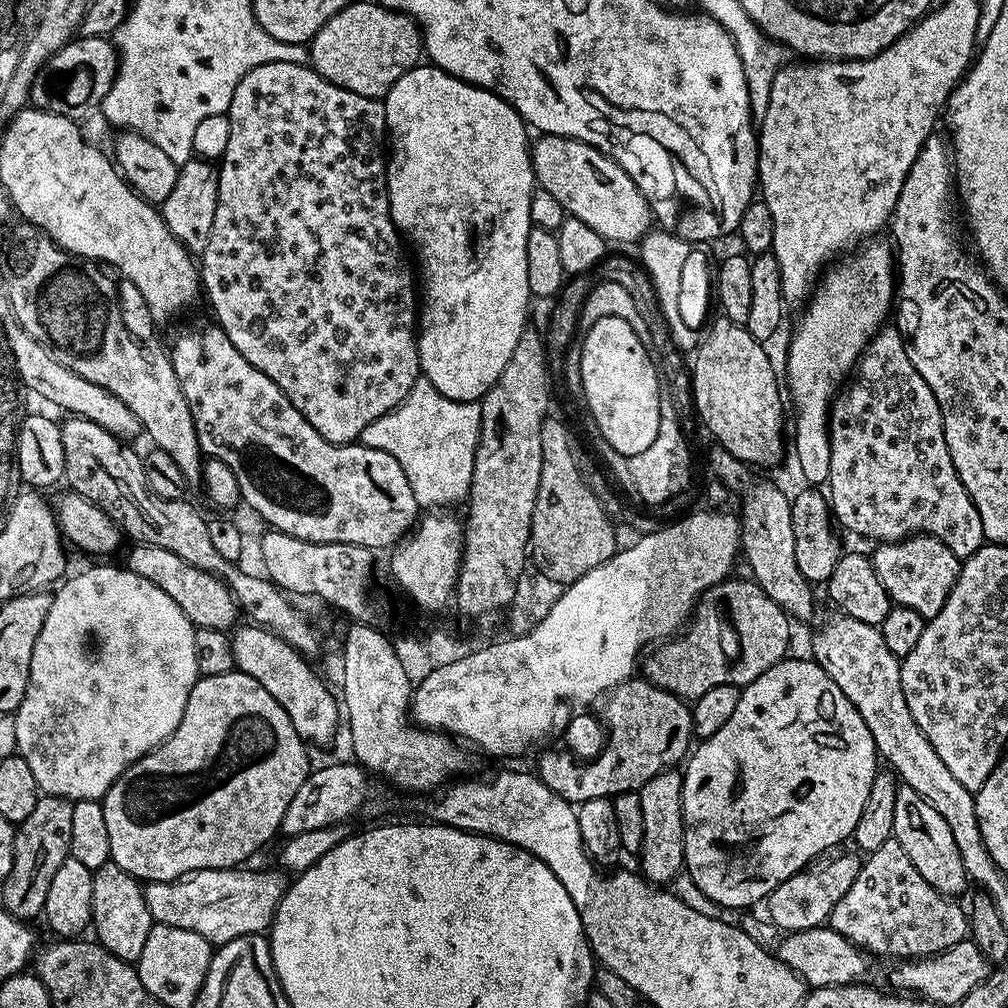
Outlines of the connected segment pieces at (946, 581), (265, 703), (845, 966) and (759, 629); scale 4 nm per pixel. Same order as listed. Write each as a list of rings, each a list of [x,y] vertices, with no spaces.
[[[909,536],[906,540],[895,542],[884,542],[879,545],[876,553],[871,553],[870,559],[882,586],[886,586],[886,594],[892,599],[893,605],[901,604],[918,610],[925,618],[936,616],[946,606],[946,598],[950,590],[956,585],[956,579],[960,573],[961,557],[955,554],[944,545],[938,538],[933,536]]]
[[[233,670],[226,674],[214,674],[213,676],[200,676],[197,679],[194,690],[190,690],[190,698],[186,698],[186,710],[182,714],[182,722],[178,722],[178,730],[170,734],[153,752],[148,752],[138,762],[134,762],[122,775],[110,786],[110,790],[102,798],[104,813],[106,814],[106,827],[110,834],[111,863],[122,866],[141,882],[153,880],[178,880],[187,877],[198,870],[207,868],[235,868],[243,865],[272,835],[280,832],[280,823],[294,799],[298,794],[298,786],[308,777],[310,765],[308,765],[308,752],[306,742],[294,730],[294,722],[290,722],[290,714],[274,702],[274,694],[266,690],[254,678],[250,678],[245,672]]]
[[[830,926],[787,933],[779,941],[778,955],[782,963],[790,966],[794,974],[803,978],[809,989],[854,984],[867,977],[864,975],[868,972],[869,957],[864,949],[850,943],[847,938],[835,932]]]
[[[729,578],[715,584],[713,588],[706,589],[704,595],[696,601],[690,623],[683,629],[682,634],[663,641],[647,653],[648,661],[646,656],[642,672],[644,668],[643,675],[649,682],[662,690],[674,693],[685,702],[695,702],[702,694],[706,694],[706,690],[714,690],[714,686],[743,686],[754,682],[754,678],[766,674],[770,666],[789,655],[788,643],[792,640],[791,626],[793,627],[790,617],[756,585],[755,580],[736,579]]]

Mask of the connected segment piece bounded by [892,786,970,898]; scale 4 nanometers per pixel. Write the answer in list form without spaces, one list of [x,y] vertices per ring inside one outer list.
[[[898,787],[898,798],[894,804],[894,830],[892,839],[906,850],[910,862],[914,862],[918,874],[934,886],[941,896],[960,898],[970,881],[966,874],[966,866],[962,866],[962,854],[958,854],[958,845],[954,843],[954,834],[950,834],[950,826],[946,826],[946,818],[922,798],[922,794],[914,794],[914,790]]]

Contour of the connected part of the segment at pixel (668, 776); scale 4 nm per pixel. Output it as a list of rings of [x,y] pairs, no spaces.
[[[680,770],[660,772],[639,790],[642,802],[644,834],[638,853],[639,871],[649,884],[668,886],[685,867],[684,863],[684,811],[682,810],[682,786],[684,773]]]

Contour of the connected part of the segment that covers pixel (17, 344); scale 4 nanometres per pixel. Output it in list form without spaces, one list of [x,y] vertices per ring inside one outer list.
[[[9,322],[5,328],[2,328],[2,335],[8,339],[16,363],[16,375],[20,377],[20,383],[27,391],[29,388],[30,391],[45,396],[50,403],[65,408],[65,413],[81,416],[90,422],[98,422],[98,426],[102,426],[115,436],[129,438],[128,436],[141,435],[142,429],[138,418],[134,410],[126,406],[126,402],[122,402],[102,386],[96,386],[94,382],[86,382],[86,378],[74,374],[74,370],[62,366],[59,358],[32,338],[20,324]]]

